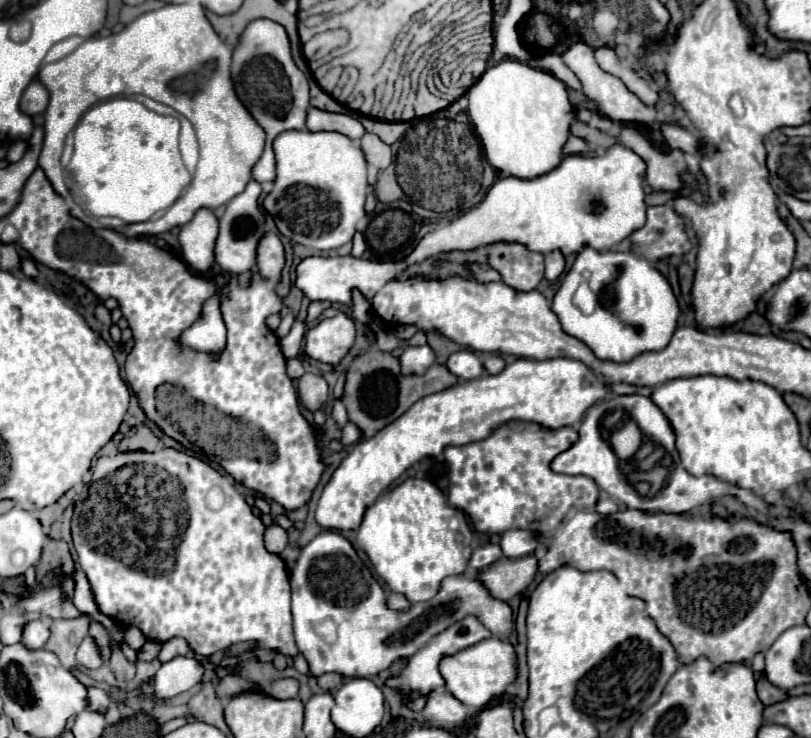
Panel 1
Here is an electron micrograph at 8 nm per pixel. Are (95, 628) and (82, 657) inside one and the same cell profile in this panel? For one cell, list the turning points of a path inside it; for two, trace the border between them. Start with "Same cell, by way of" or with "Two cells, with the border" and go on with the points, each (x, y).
Two cells, with the border (88, 636), (91, 636), (93, 639), (95, 639), (96, 646), (100, 647), (100, 654), (103, 654), (104, 660), (106, 662)

